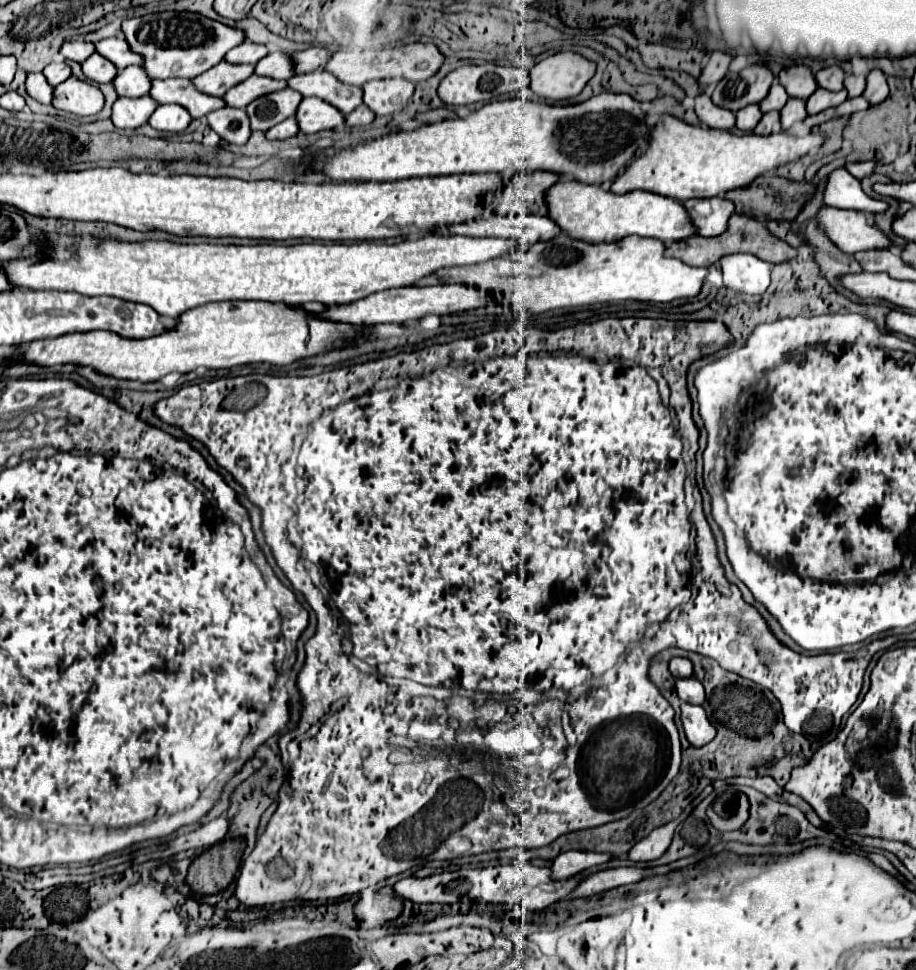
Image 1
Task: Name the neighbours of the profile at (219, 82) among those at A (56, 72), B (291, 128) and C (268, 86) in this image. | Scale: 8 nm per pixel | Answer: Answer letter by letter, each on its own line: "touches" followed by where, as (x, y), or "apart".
A: apart
B: apart
C: touches (237, 83)

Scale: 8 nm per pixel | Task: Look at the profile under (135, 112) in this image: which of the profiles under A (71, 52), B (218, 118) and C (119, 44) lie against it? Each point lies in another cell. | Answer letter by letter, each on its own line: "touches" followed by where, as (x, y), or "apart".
A: apart
B: apart
C: apart

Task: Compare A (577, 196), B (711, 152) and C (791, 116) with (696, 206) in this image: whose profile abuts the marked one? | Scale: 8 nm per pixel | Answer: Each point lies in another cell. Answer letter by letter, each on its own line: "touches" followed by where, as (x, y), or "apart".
A: touches (688, 217)
B: touches (702, 197)
C: apart

